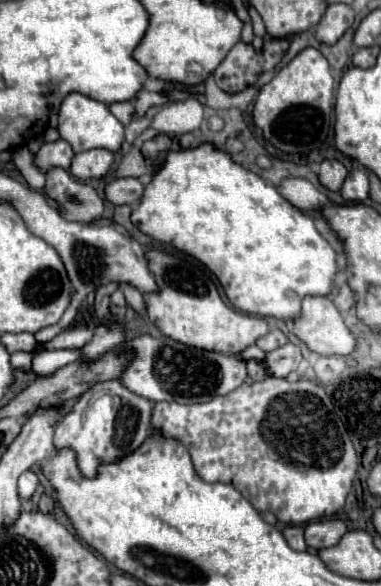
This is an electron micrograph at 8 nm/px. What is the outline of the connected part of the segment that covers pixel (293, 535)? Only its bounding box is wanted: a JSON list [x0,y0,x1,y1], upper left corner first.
[282,525,306,551]

